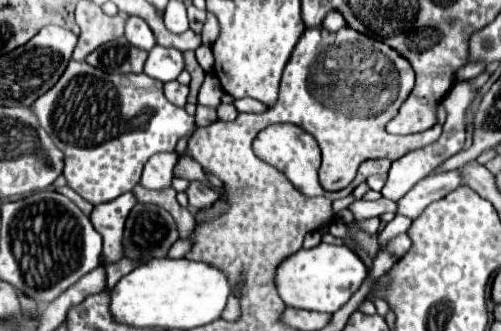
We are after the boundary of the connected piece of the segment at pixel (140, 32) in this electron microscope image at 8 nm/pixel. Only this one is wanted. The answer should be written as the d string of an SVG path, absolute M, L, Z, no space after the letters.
M129 16L125 22L125 38L143 50L151 50L155 46L155 36L151 32L151 28L145 24L145 20L137 18L137 16Z

